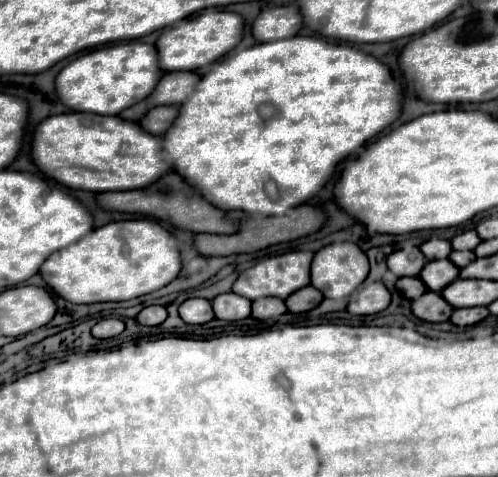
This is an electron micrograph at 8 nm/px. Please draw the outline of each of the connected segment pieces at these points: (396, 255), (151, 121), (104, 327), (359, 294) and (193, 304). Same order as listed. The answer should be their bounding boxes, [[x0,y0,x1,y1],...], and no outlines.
[[388,247,426,277],[140,105,178,135],[92,319,124,339],[346,281,392,315],[178,299,214,325]]

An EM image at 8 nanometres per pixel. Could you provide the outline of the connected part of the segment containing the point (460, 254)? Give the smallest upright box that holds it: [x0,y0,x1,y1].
[450,251,476,267]

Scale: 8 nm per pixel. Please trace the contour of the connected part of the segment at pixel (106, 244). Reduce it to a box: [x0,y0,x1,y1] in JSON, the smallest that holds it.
[42,217,182,303]

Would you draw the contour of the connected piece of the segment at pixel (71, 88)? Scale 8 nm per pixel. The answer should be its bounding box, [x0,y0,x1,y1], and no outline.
[56,41,160,115]

